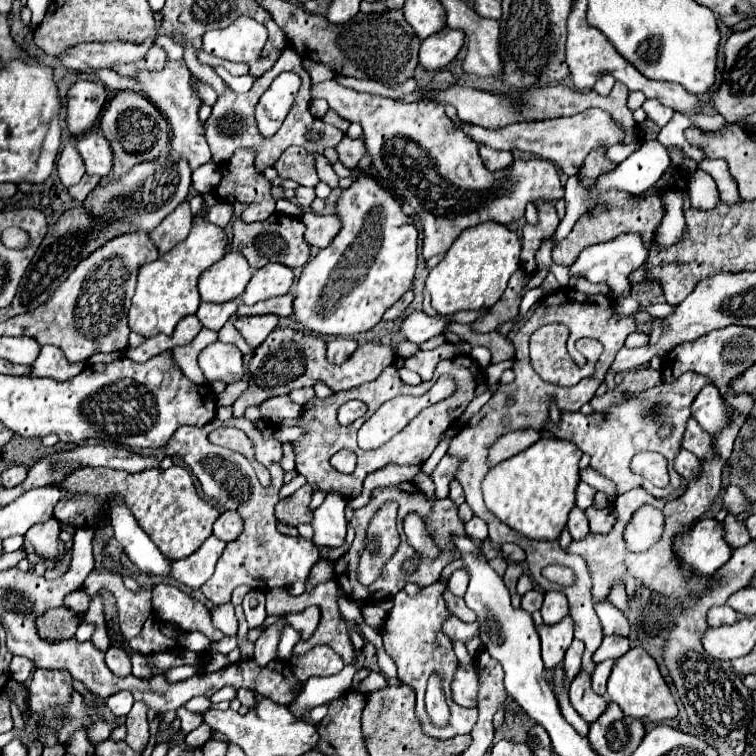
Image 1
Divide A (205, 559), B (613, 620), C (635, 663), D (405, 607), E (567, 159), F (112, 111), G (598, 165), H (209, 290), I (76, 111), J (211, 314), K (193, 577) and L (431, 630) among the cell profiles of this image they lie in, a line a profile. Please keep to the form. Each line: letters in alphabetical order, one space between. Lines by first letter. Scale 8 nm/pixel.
A K
B
C
D L
E
F
G
H
I
J

